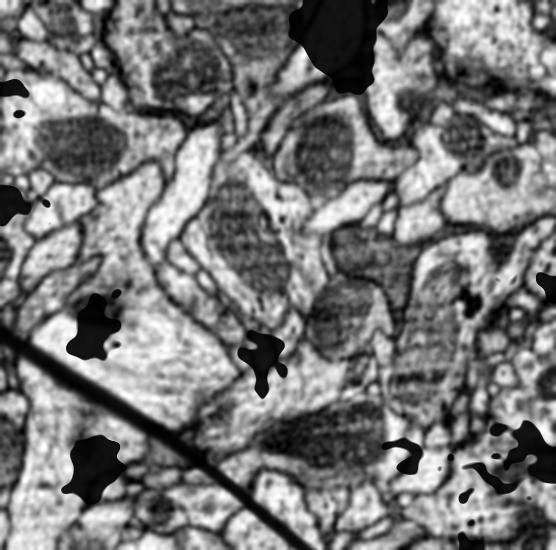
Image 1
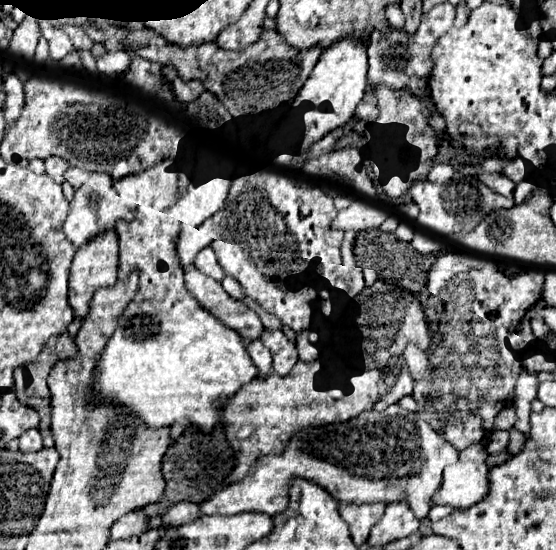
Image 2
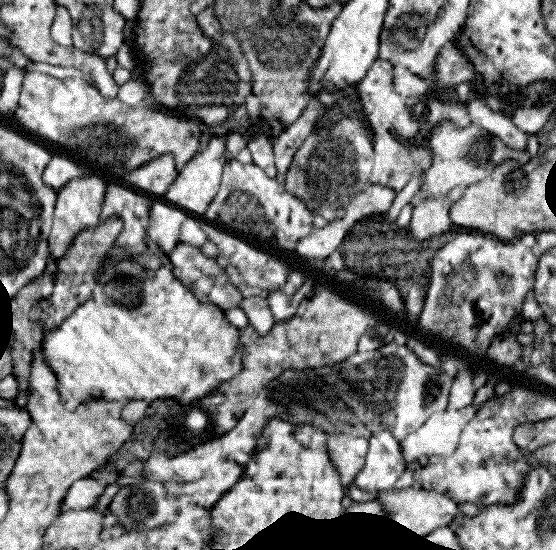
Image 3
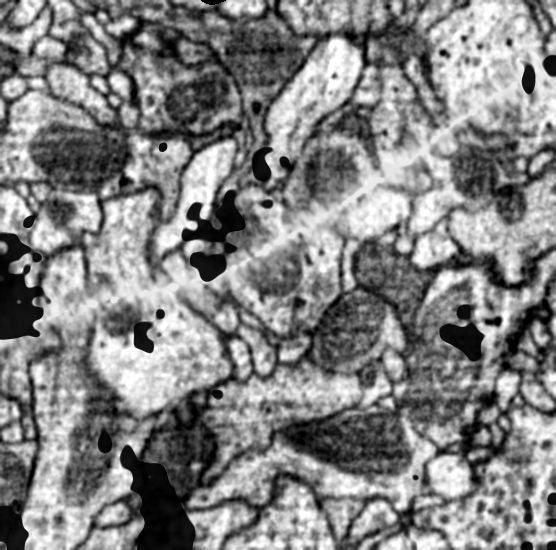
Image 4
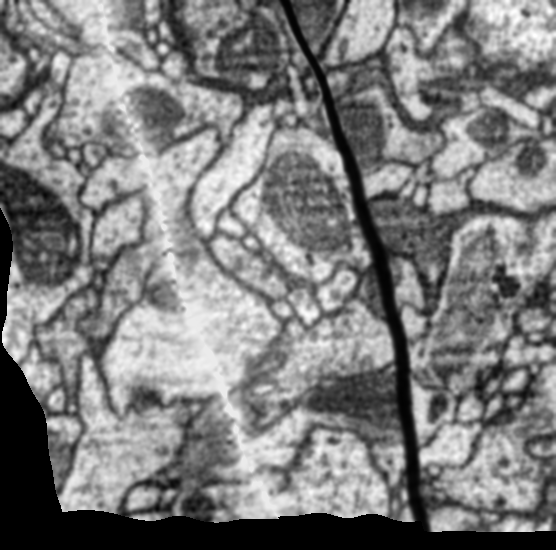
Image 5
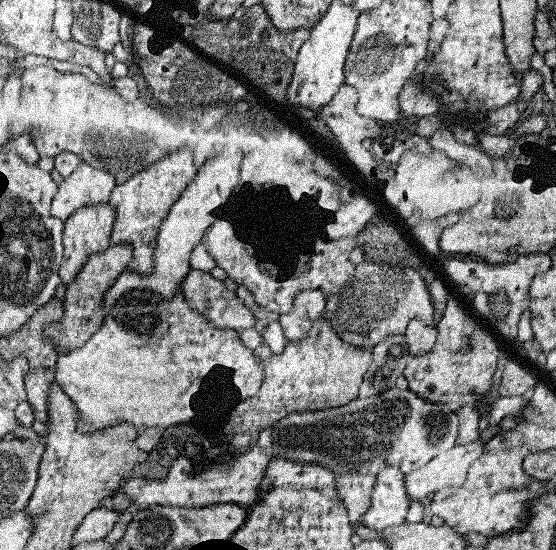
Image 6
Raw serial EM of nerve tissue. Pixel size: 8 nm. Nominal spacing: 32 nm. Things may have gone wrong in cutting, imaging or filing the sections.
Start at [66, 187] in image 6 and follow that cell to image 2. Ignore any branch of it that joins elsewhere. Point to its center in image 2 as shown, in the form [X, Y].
[99, 204]

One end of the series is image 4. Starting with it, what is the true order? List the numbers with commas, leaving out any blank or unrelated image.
4, 2, 1, 5, 3, 6

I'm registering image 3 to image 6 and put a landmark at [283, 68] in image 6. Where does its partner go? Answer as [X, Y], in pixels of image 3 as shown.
[315, 41]

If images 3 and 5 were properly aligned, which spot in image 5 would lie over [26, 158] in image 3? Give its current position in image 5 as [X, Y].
[60, 179]

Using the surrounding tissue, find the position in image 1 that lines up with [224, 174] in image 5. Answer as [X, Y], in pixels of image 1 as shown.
[171, 203]

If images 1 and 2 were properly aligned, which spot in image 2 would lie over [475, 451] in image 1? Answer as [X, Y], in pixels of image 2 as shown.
[509, 471]

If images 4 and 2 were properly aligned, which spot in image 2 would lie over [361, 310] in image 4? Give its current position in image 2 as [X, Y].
[382, 306]

